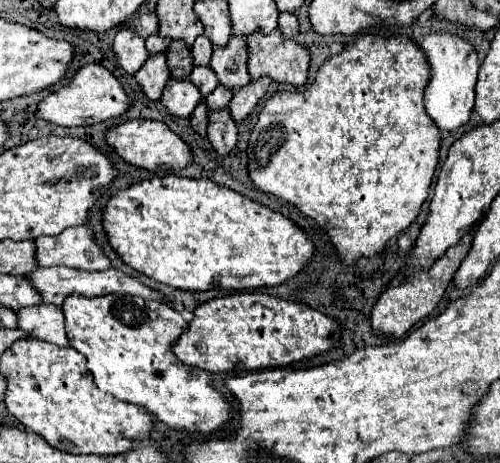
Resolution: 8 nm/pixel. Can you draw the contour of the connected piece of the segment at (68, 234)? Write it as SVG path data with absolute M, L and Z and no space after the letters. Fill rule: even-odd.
M71 227L55 237L37 237L37 261L41 267L65 265L85 271L105 271L111 259L95 241L95 233L87 227Z

